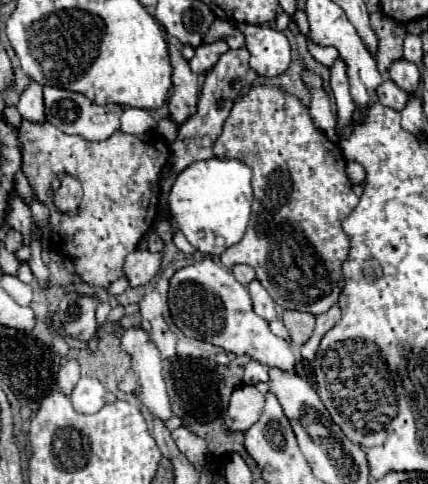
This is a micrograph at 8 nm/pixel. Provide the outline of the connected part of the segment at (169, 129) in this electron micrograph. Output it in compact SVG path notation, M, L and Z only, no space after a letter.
M164 118L164 120L160 120L158 122L158 128L160 128L160 132L164 132L164 138L168 140L168 142L172 142L174 138L176 138L176 132L178 132L178 126L172 122L172 120L168 120L168 118Z

